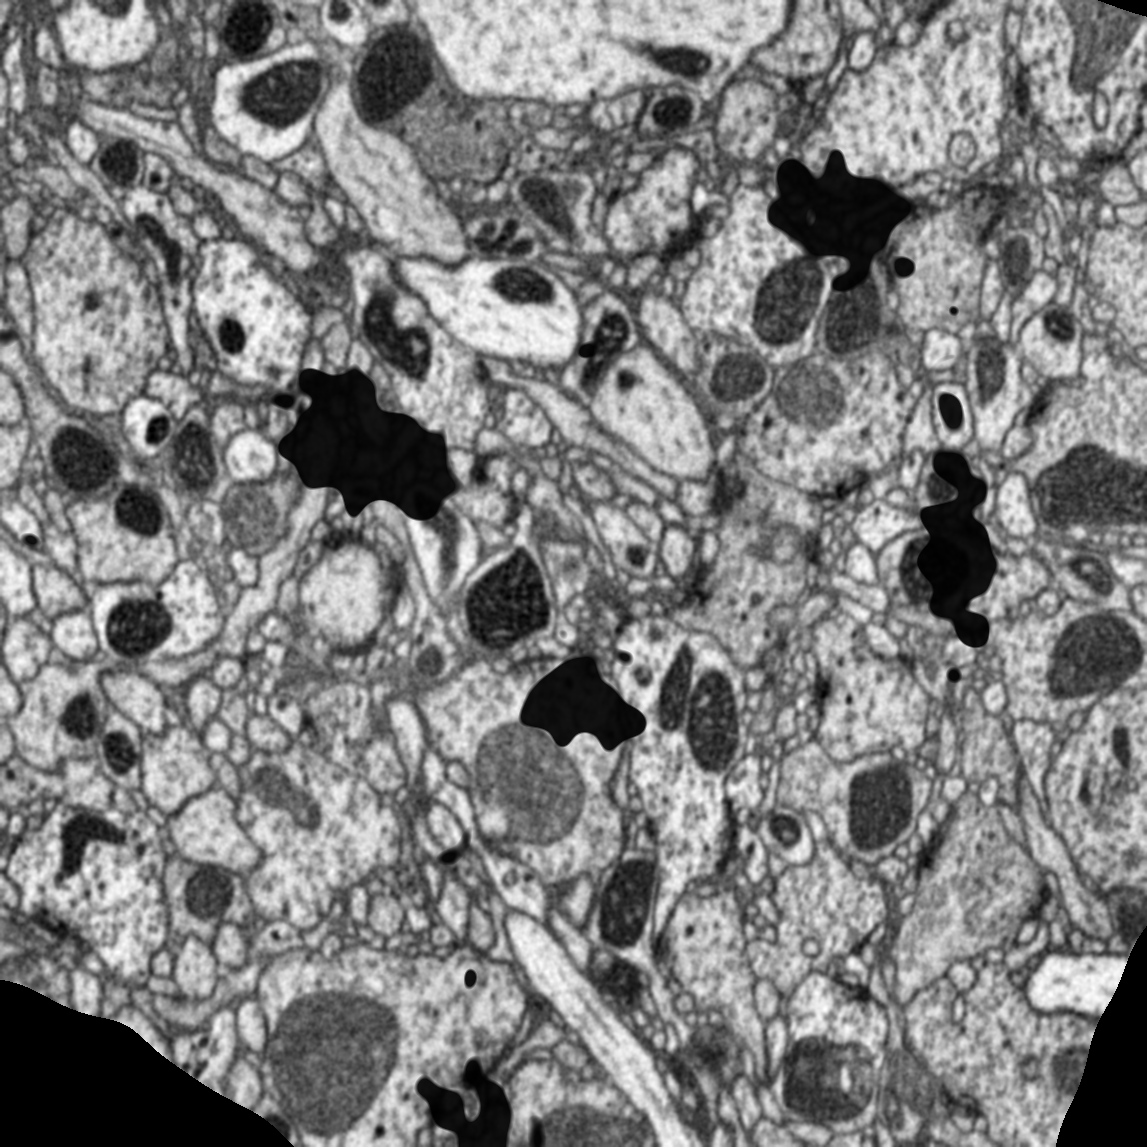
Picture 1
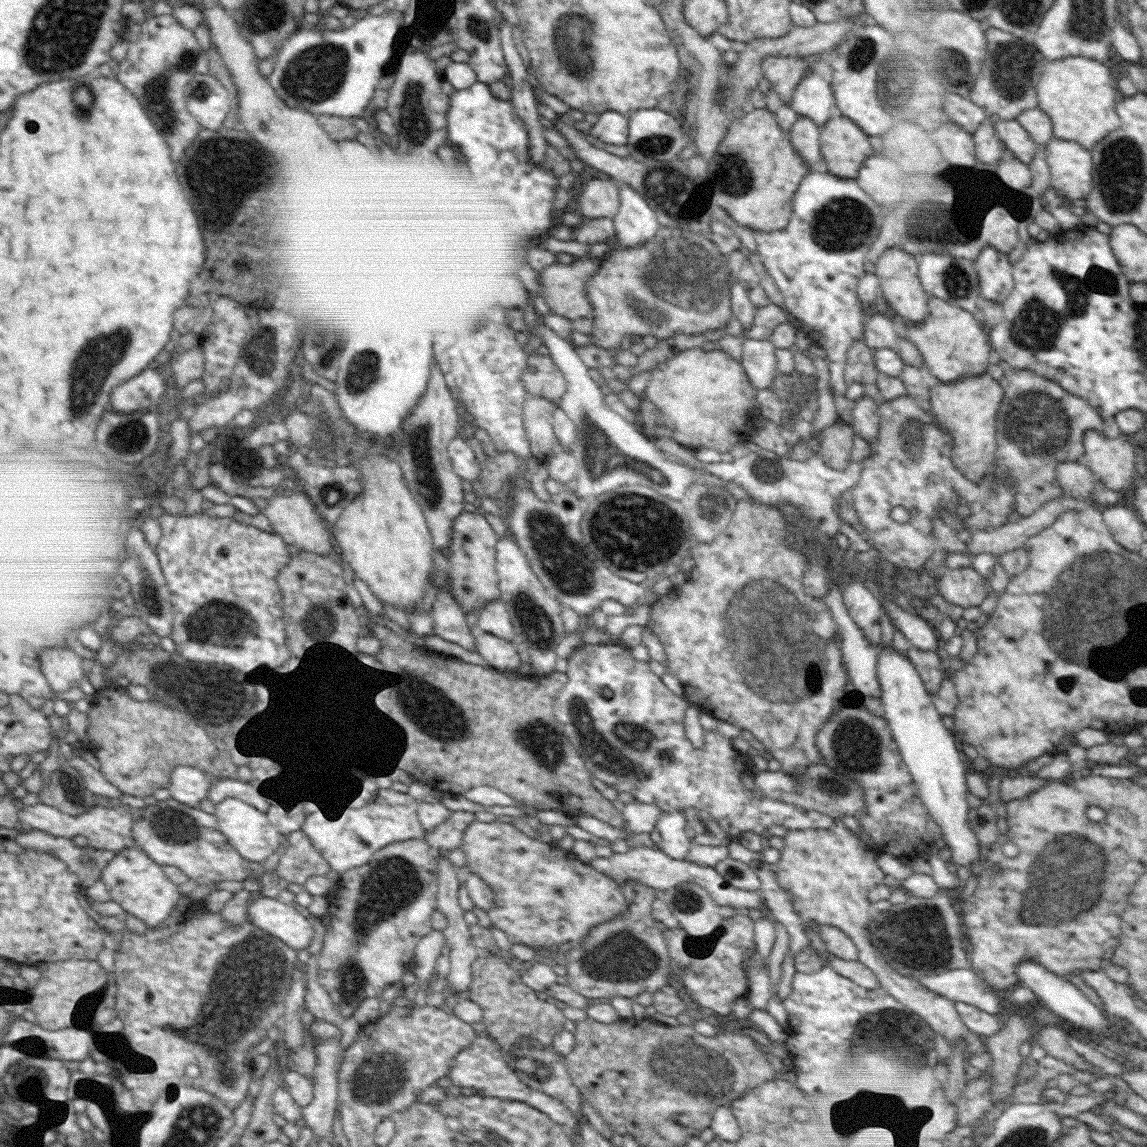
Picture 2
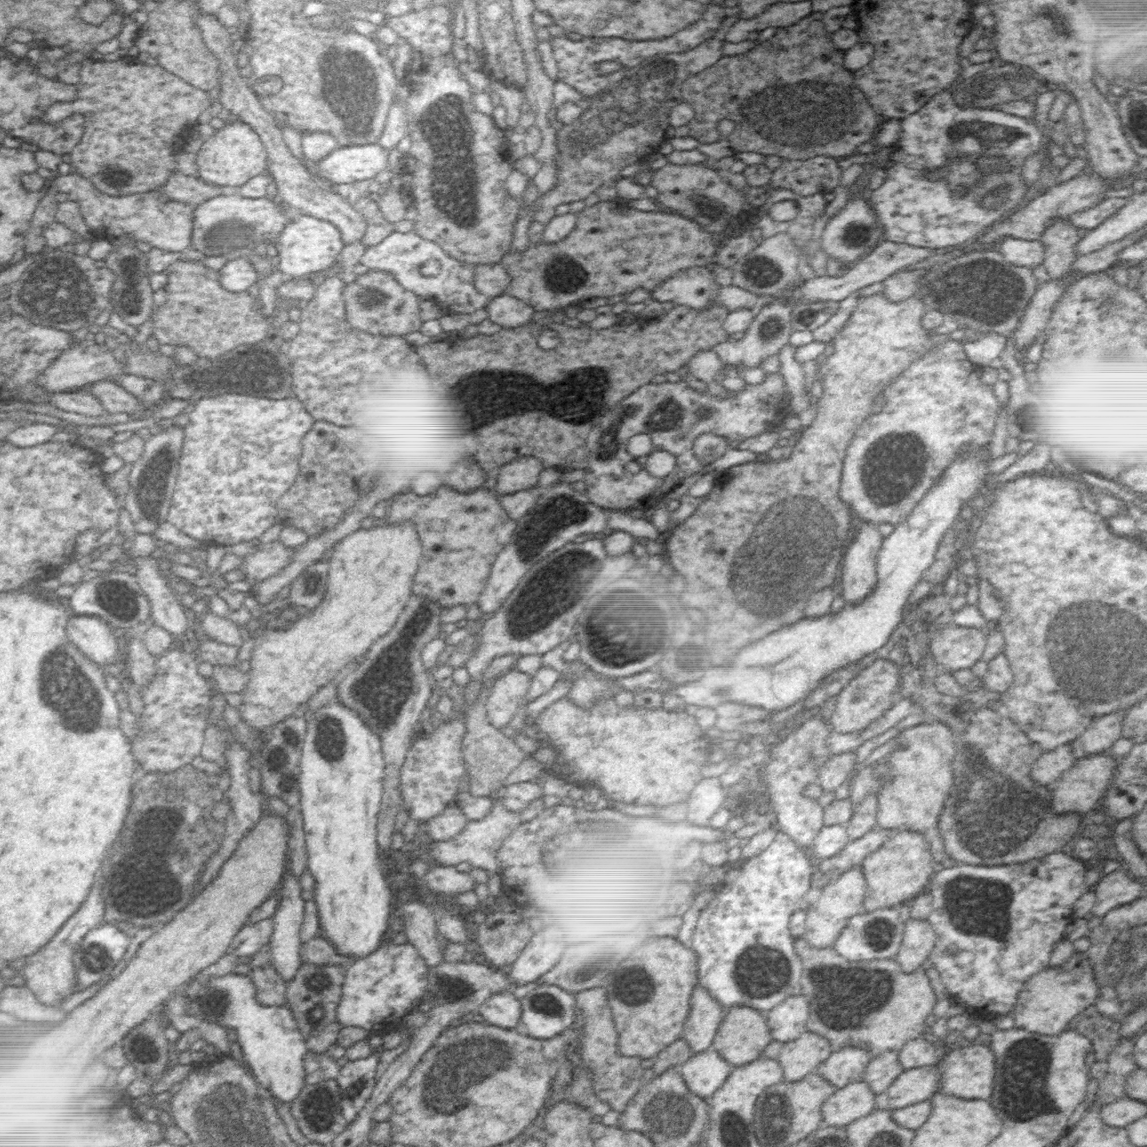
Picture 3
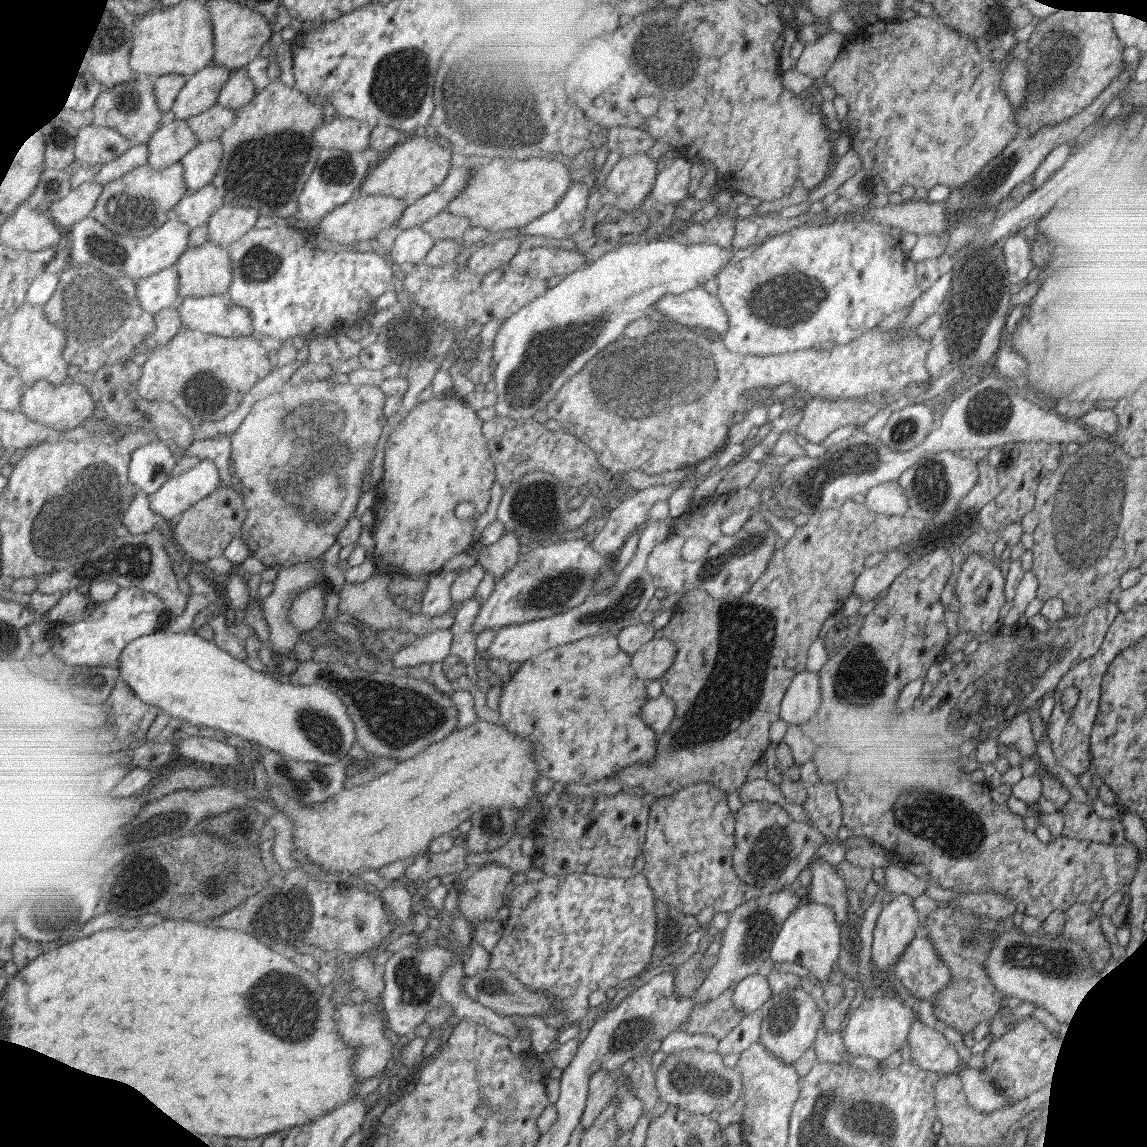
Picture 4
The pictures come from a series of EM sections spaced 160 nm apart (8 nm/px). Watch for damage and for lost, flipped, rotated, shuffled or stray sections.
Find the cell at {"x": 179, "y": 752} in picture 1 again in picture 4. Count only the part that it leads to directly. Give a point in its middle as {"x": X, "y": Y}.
{"x": 418, "y": 166}

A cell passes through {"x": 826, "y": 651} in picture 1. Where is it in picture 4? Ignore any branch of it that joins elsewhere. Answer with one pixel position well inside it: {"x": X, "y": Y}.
{"x": 903, "y": 636}

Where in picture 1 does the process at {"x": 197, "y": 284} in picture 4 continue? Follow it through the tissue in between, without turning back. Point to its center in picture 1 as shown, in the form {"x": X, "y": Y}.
{"x": 57, "y": 590}

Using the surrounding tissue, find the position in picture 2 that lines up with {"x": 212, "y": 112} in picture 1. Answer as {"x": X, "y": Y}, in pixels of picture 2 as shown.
{"x": 353, "y": 30}

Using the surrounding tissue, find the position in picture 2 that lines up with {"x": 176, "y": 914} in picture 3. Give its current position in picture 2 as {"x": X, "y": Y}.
{"x": 265, "y": 151}

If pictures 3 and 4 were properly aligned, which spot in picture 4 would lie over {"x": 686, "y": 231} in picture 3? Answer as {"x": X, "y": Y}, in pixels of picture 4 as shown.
{"x": 934, "y": 574}

